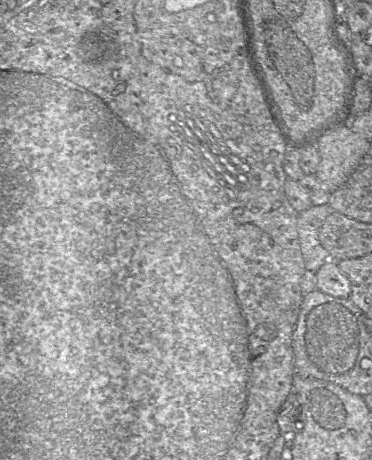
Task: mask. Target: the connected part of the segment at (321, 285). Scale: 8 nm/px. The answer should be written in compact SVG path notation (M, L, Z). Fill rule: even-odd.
M326 262L313 274L316 293L338 300L349 300L350 285L335 262Z

